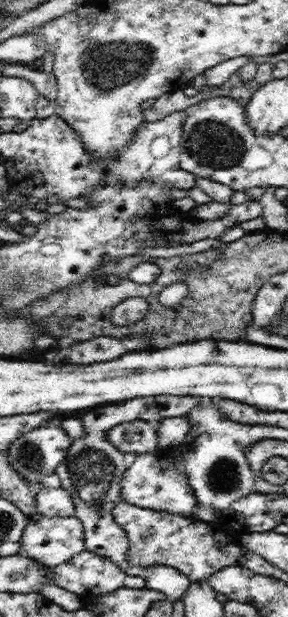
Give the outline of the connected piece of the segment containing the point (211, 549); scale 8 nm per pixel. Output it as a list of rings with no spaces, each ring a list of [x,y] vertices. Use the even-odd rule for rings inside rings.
[[[120,495],[114,511],[115,520],[126,529],[128,548],[125,560],[138,571],[140,568],[171,567],[193,580],[208,580],[225,565],[238,563],[239,541],[222,525],[199,518],[146,511]]]

